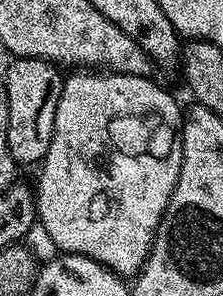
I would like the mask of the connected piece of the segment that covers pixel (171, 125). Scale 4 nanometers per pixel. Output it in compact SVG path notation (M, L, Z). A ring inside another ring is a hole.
M74 71L71 73L74 74L63 80L60 99L56 103L56 123L52 131L52 143L48 143L48 151L40 162L42 170L38 173L38 185L36 184L36 221L40 229L42 225L43 231L50 236L51 243L58 248L58 251L66 255L79 253L81 257L87 257L100 263L106 269L118 274L119 277L130 279L142 270L142 264L148 259L158 224L178 182L182 166L180 130L184 113L181 108L178 110L173 95L157 85L157 80L109 71Z

